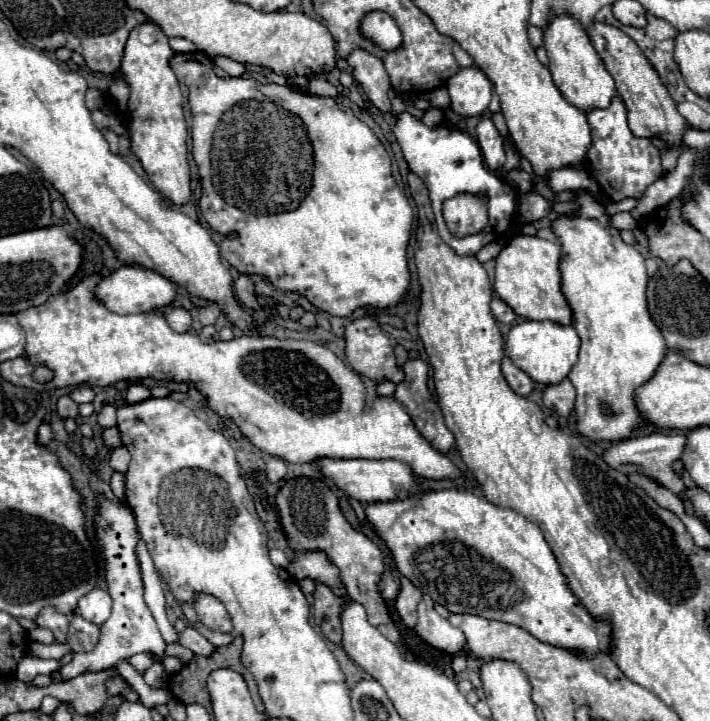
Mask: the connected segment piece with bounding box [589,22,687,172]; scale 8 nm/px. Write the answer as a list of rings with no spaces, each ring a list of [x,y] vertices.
[[[595,22],[593,28],[589,30],[589,36],[591,36],[591,42],[593,42],[595,50],[599,52],[601,60],[605,62],[609,74],[615,80],[617,94],[623,98],[623,102],[627,106],[627,116],[629,116],[629,128],[631,128],[631,132],[635,136],[643,136],[643,138],[649,138],[649,136],[655,136],[657,132],[661,132],[661,136],[665,136],[665,140],[669,140],[669,144],[673,146],[673,150],[661,152],[663,168],[667,172],[675,170],[677,156],[683,152],[683,148],[681,148],[681,132],[687,128],[687,122],[677,112],[675,102],[667,94],[667,88],[659,80],[657,72],[647,62],[647,58],[639,50],[639,46],[627,34],[623,34],[619,28]]]

